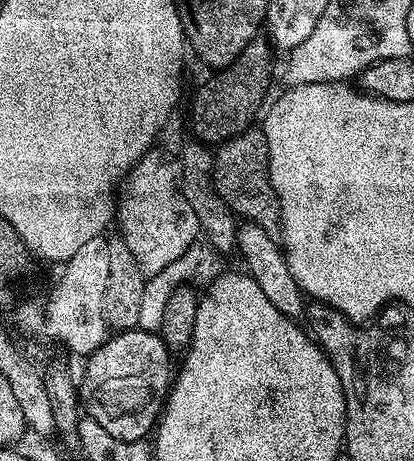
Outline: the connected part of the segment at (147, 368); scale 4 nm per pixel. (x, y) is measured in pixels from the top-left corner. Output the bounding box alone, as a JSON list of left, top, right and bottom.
[79,329,171,443]

